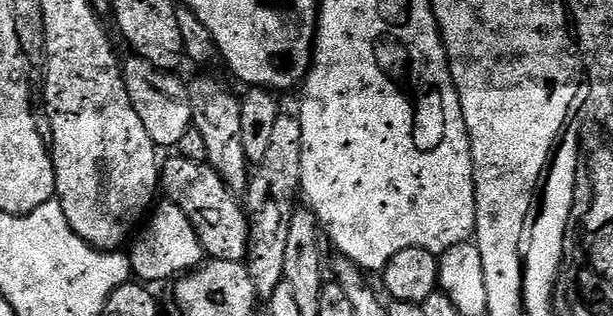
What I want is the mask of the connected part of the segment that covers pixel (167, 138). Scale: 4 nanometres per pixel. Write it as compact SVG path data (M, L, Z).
M136 55L121 65L122 77L128 90L128 98L132 98L132 106L136 114L140 114L140 122L144 122L144 130L148 130L148 138L159 149L177 149L178 143L185 132L191 128L192 106L188 102L186 84L177 80L177 75L162 72L147 60Z

